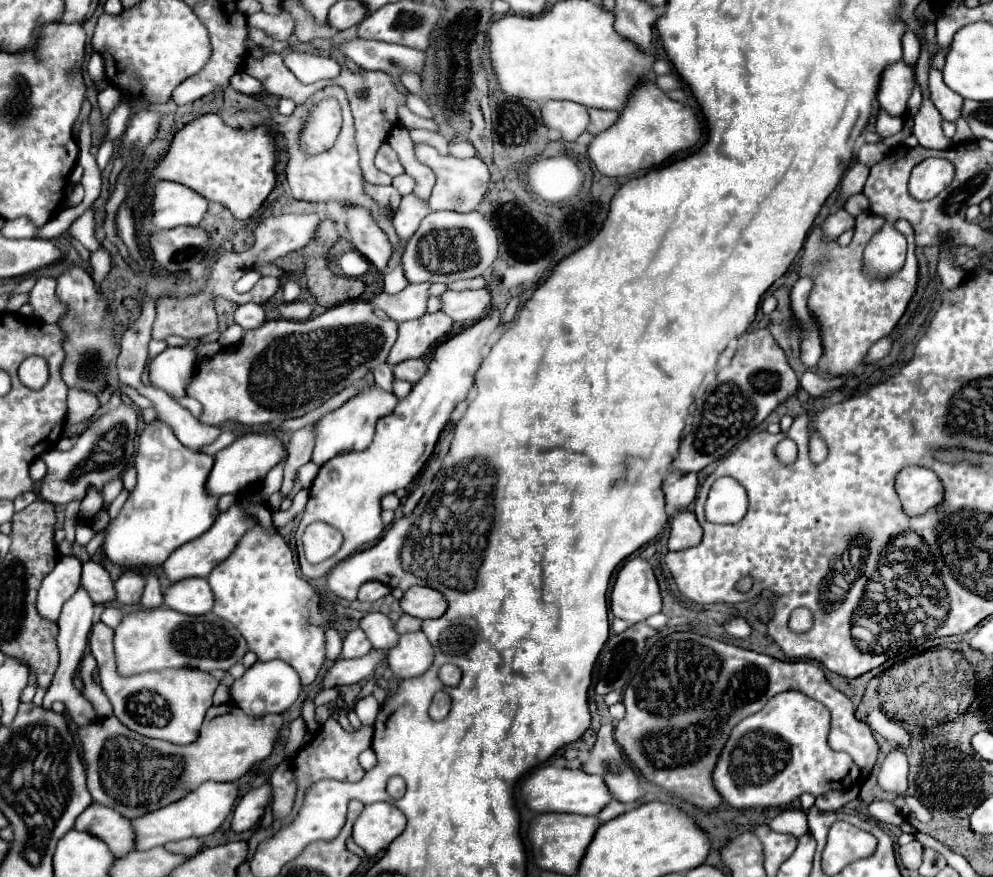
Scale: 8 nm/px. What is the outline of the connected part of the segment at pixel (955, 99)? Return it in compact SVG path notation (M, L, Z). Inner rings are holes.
M929 64L929 96L945 120L957 120L961 116L963 98L943 82L941 70L933 68L931 64Z

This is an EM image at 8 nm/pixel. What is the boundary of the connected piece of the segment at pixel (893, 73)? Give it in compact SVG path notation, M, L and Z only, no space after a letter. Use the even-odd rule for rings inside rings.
M903 62L889 64L879 78L877 102L893 116L905 116L907 100L913 90L913 70Z

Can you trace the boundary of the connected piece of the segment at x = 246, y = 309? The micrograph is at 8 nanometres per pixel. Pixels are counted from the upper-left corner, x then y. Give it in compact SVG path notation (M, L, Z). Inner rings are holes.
M249 302L249 304L239 306L237 312L235 312L235 322L241 324L245 330L253 330L253 328L265 324L265 320L267 320L265 308L261 304Z

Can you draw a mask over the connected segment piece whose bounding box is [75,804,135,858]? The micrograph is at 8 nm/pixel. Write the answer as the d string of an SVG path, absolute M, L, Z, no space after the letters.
M91 804L77 818L75 830L89 832L105 840L117 858L127 856L129 852L135 850L135 832L133 832L131 822L107 806Z

